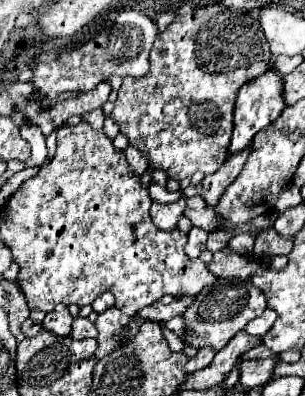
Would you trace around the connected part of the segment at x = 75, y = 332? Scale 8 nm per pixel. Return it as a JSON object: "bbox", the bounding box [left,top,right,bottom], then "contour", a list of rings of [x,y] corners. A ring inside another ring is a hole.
{"bbox":[70,317,98,339],"contour":[[[76,317],[76,319],[74,319],[74,325],[72,325],[72,333],[70,333],[70,337],[72,337],[72,339],[98,337],[98,331],[96,331],[96,325],[94,325],[90,319]]]}

